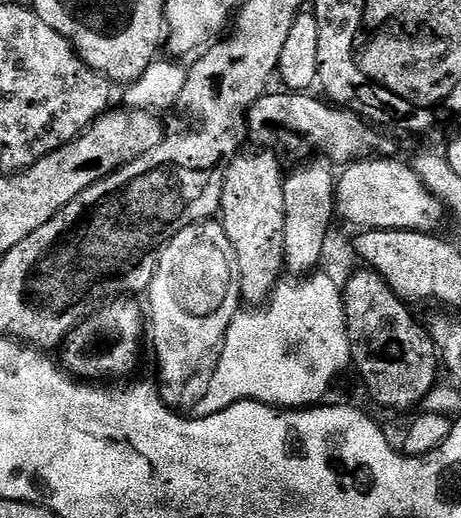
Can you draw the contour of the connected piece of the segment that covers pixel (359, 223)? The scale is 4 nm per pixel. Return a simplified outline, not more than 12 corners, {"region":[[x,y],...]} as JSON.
{"region":[[396,159],[339,172],[335,214],[364,231],[427,231],[441,200]]}

